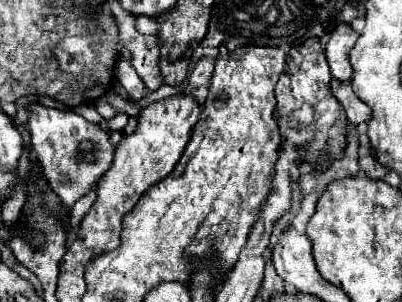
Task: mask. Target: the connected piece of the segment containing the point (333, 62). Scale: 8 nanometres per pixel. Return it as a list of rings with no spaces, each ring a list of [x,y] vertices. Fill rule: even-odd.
[[[337,23],[337,27],[329,37],[329,43],[325,45],[325,55],[327,55],[331,75],[339,81],[351,79],[349,51],[353,49],[357,39],[359,39],[359,33],[349,23]]]

